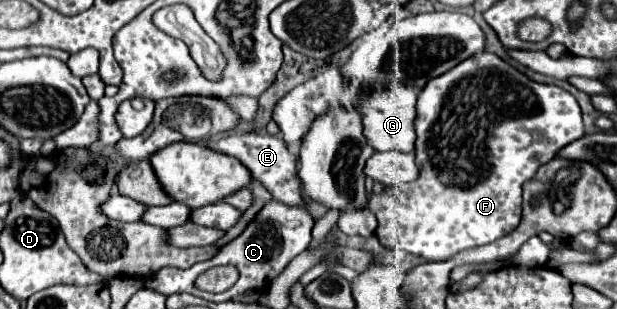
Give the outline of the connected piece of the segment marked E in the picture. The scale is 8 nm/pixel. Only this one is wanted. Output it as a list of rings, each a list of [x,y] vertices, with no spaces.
[[[233,133],[229,137],[221,137],[217,143],[209,143],[215,151],[221,151],[225,155],[231,155],[239,159],[251,173],[253,179],[261,181],[263,187],[273,195],[275,201],[281,201],[291,207],[303,207],[307,209],[307,201],[303,201],[303,185],[299,181],[299,171],[297,171],[297,161],[299,155],[289,151],[289,145],[281,137],[273,137],[267,133]]]

